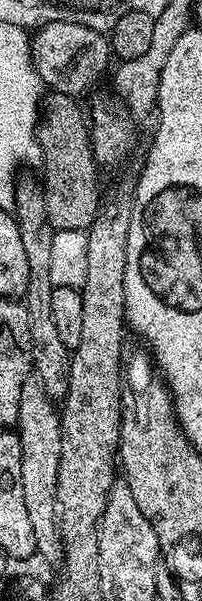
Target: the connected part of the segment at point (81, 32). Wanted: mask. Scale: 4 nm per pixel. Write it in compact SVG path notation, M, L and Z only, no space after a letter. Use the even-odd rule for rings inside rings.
M57 21L46 23L34 32L31 58L46 88L82 97L106 73L107 66L109 71L113 63L113 52L111 40L104 32L69 21Z

